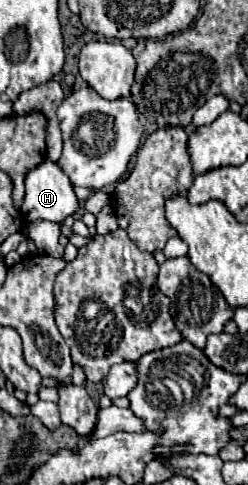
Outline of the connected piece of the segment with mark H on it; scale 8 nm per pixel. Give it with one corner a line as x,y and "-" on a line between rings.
44,160
34,170
30,170
26,174
24,184
26,184
26,196
24,196
24,204
20,206
20,212
22,212
24,220
28,220
28,222
48,220
48,222
62,224
66,216
70,216
78,210
78,198
72,190
70,180
62,172
62,168
52,160

